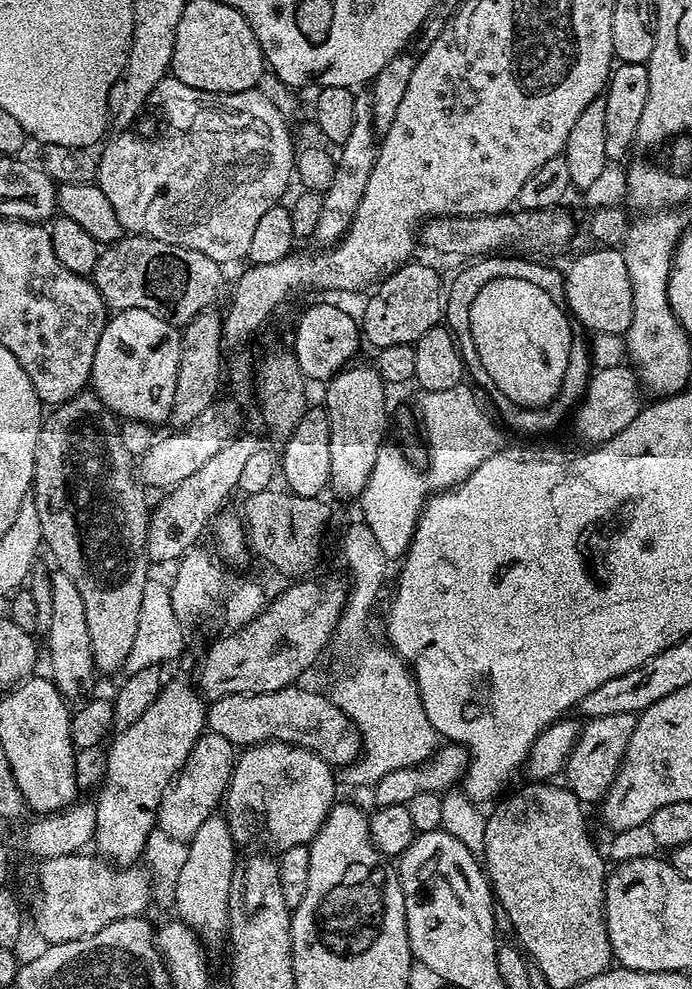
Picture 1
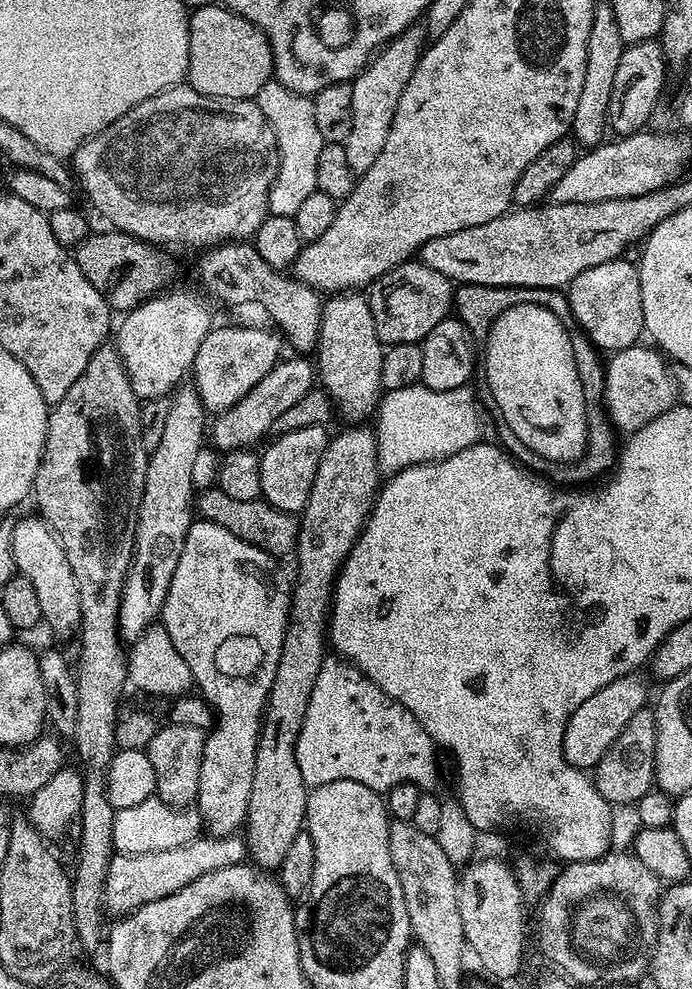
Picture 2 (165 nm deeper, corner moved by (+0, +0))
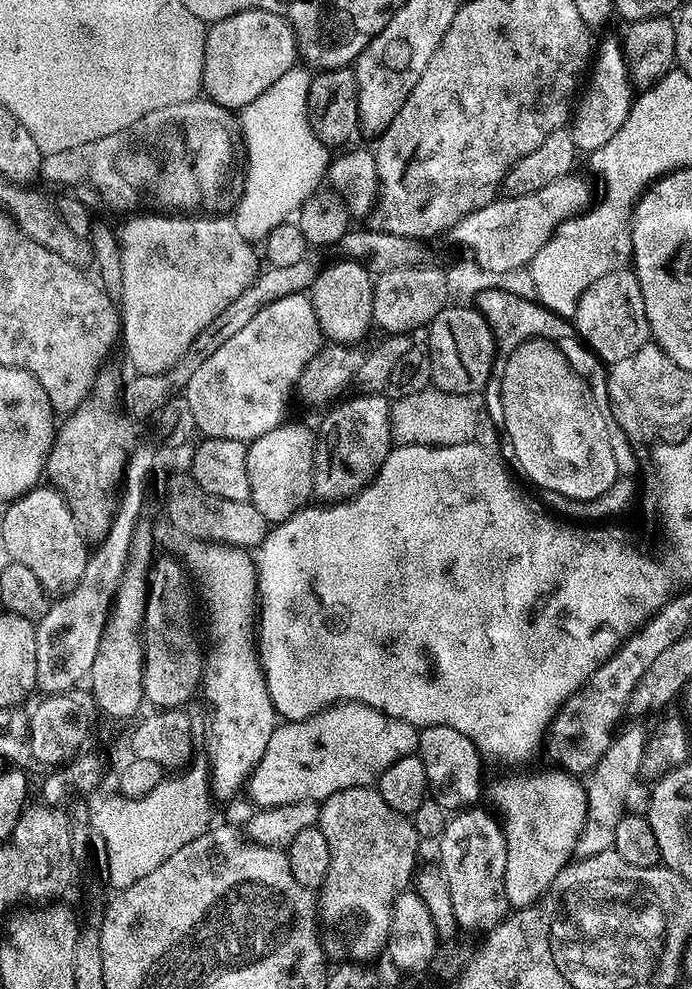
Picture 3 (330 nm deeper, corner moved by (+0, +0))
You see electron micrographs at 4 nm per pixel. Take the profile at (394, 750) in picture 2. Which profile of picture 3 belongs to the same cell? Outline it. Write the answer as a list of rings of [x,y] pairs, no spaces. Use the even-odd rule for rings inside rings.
[[[341,702],[308,719],[278,724],[270,736],[265,753],[249,776],[246,793],[256,804],[254,806],[261,809],[302,801],[323,802],[326,797],[344,789],[373,787],[387,767],[417,751],[418,736],[419,729],[412,724],[388,716],[368,704]]]

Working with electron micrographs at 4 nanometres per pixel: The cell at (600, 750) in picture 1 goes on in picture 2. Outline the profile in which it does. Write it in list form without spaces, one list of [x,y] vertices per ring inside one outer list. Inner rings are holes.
[[[645,706],[638,710],[630,722],[627,722],[625,729],[618,734],[618,738],[605,752],[605,756],[597,762],[594,769],[594,783],[598,794],[606,798],[609,804],[635,805],[636,801],[642,799],[648,792],[653,791],[656,782],[656,713],[651,707]]]

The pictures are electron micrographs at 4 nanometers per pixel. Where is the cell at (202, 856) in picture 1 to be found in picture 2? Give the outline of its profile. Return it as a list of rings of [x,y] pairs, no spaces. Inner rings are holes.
[[[197,519],[193,521],[190,530],[187,532],[186,542],[183,543],[181,557],[175,566],[174,576],[170,582],[170,590],[167,591],[164,611],[162,613],[162,625],[166,633],[170,634],[170,639],[174,642],[174,647],[182,658],[186,660],[186,665],[192,671],[192,679],[199,695],[210,705],[214,713],[214,727],[204,737],[204,753],[202,754],[202,774],[198,774],[198,794],[196,795],[195,807],[200,813],[203,827],[214,836],[230,836],[237,831],[236,828],[245,823],[248,818],[248,803],[250,802],[250,786],[254,782],[254,758],[256,757],[256,747],[260,741],[260,725],[264,719],[264,706],[268,702],[268,691],[274,682],[274,674],[278,666],[278,658],[282,654],[282,642],[288,629],[291,607],[291,583],[286,580],[283,572],[278,568],[279,564],[268,553],[261,548],[246,543],[244,539],[231,534],[230,530],[218,526],[209,520]],[[266,580],[272,580],[272,595],[266,595],[264,591],[270,584]]]

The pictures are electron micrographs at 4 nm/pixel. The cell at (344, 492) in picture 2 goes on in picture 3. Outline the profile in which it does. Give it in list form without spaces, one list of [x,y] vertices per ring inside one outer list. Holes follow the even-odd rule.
[[[384,394],[355,395],[342,401],[337,408],[329,407],[318,427],[312,483],[312,495],[317,501],[339,502],[357,496],[376,477],[394,447],[389,397]]]

